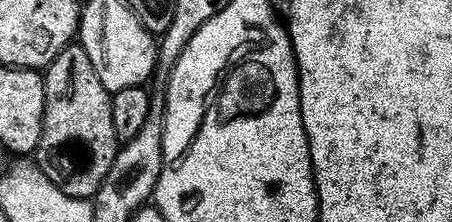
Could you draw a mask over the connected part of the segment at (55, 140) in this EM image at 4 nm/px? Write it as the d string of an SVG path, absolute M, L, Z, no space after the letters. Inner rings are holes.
M78 42L67 44L56 55L54 62L50 62L48 67L43 69L42 75L44 78L44 117L42 118L42 138L38 138L38 146L34 153L34 163L42 170L42 174L46 174L46 178L50 178L50 182L54 182L54 186L58 186L58 190L62 190L62 194L70 194L70 198L91 200L95 196L98 186L102 186L102 178L106 178L106 170L110 170L110 165L114 162L118 147L118 141L114 134L114 122L110 115L112 93L106 90L106 86L102 86L102 81L98 79L98 73L94 70L94 65L90 63L90 57L86 55L86 50Z

